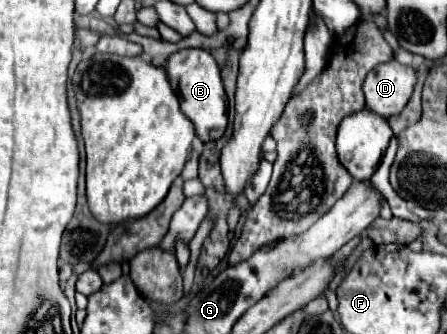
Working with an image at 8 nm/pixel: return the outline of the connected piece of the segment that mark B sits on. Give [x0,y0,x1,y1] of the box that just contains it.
[161,49,227,143]

